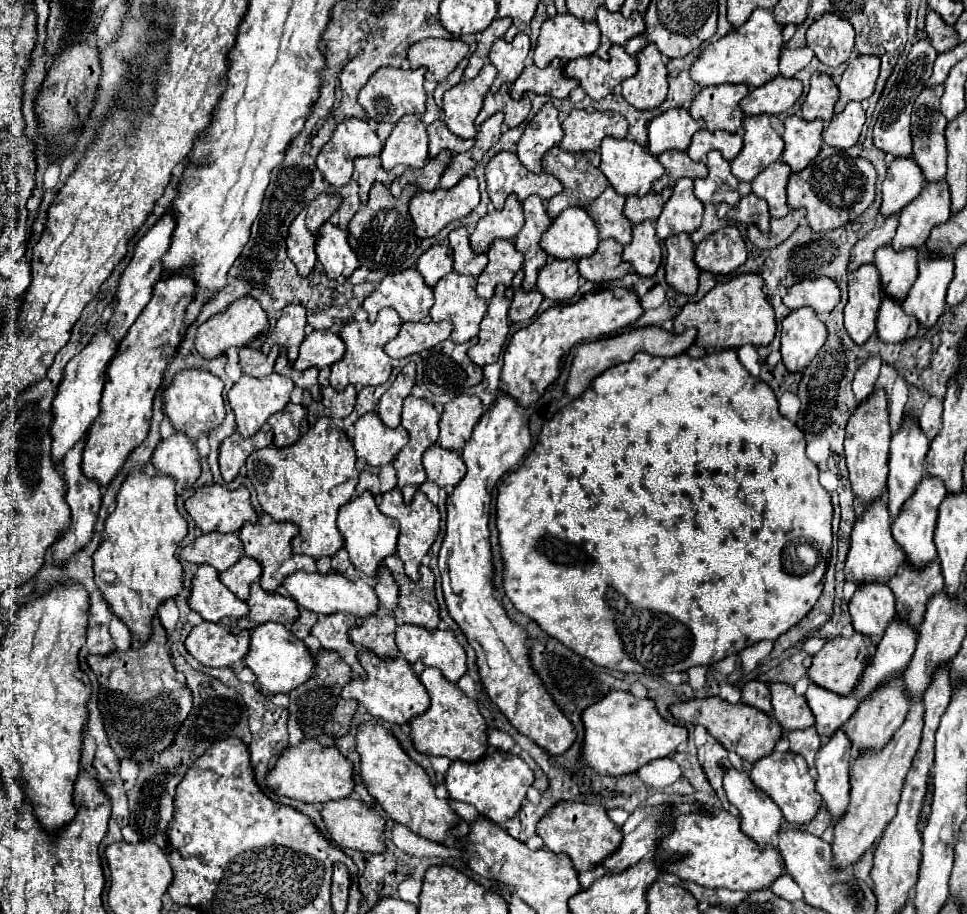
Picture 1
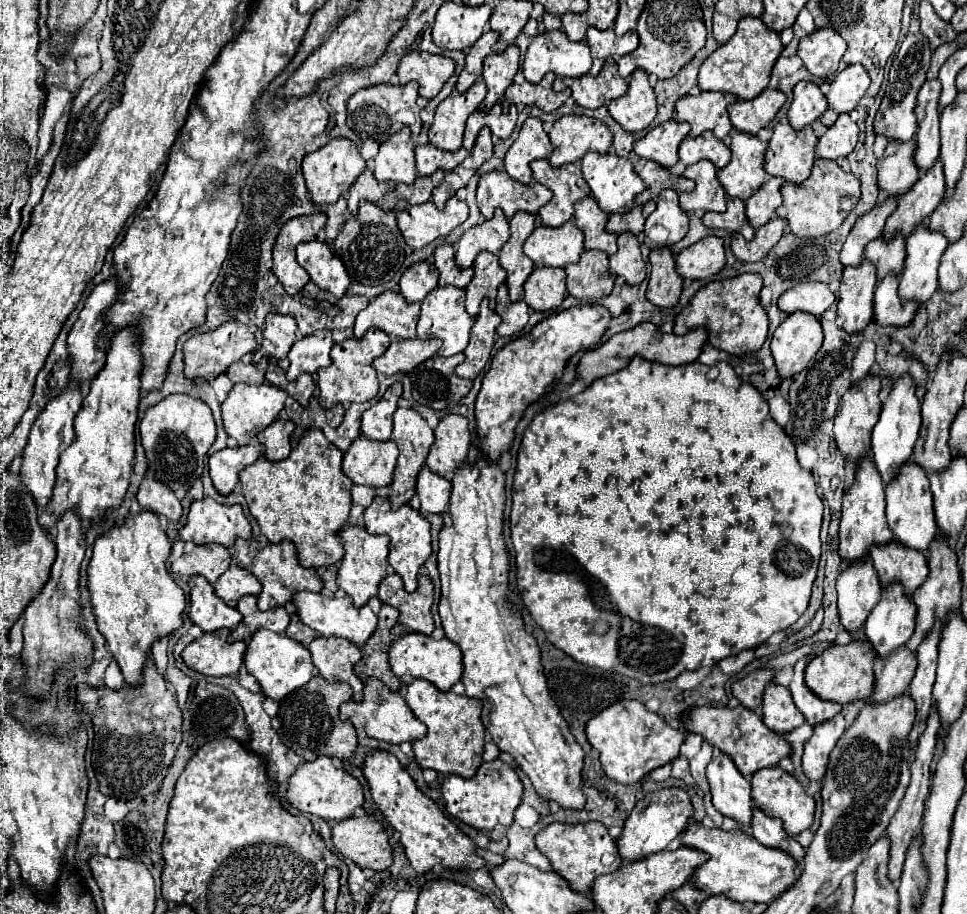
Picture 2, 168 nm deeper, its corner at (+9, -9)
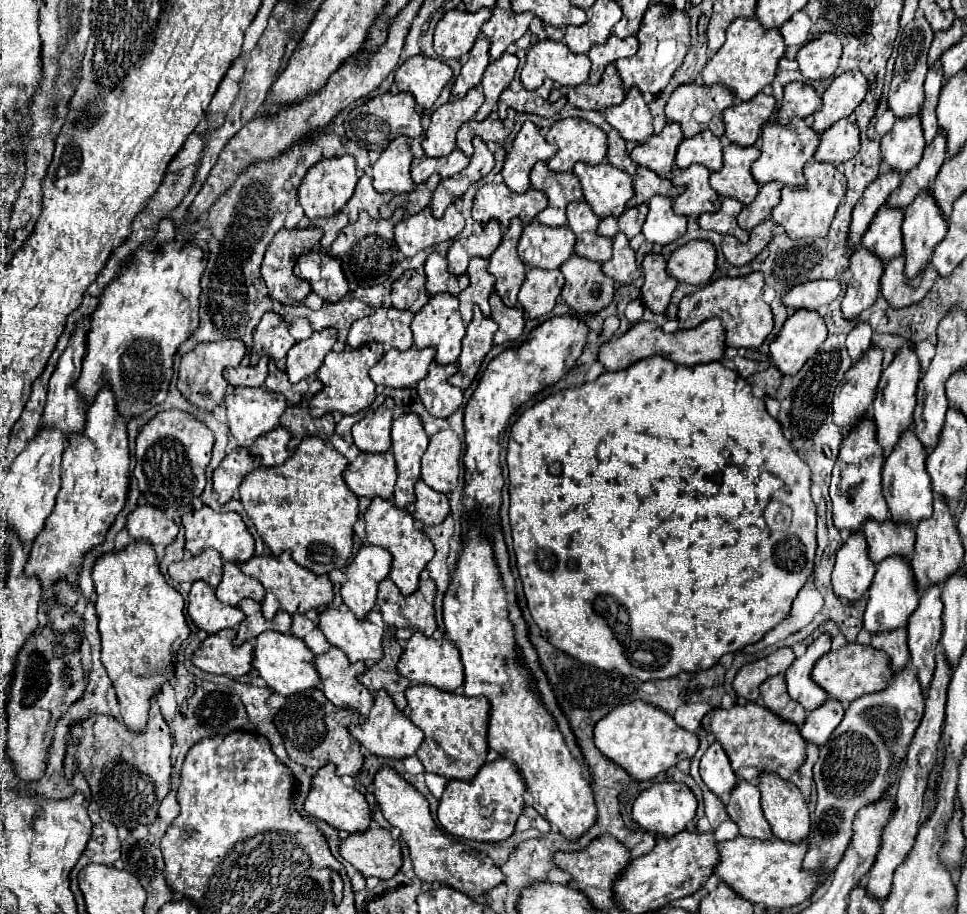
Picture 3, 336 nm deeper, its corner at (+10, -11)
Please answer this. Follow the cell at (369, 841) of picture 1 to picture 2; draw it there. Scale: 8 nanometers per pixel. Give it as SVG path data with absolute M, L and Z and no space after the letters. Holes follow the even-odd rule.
M368 815L338 821L332 827L332 841L334 841L334 847L340 855L352 859L362 869L370 867L374 871L384 871L392 865L392 847L388 843L388 833L380 821L376 821Z

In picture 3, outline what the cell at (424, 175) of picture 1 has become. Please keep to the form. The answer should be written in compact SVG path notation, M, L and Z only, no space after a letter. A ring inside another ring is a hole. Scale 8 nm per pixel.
M431 175L431 177L427 179L427 183L415 185L413 191L395 195L387 205L381 207L381 213L379 213L379 215L387 219L387 217L393 215L395 207L403 207L403 209L407 209L409 215L415 215L415 213L423 211L423 209L431 203L431 195L433 195L433 191L435 191L435 187L437 187L439 181L441 181L439 175Z

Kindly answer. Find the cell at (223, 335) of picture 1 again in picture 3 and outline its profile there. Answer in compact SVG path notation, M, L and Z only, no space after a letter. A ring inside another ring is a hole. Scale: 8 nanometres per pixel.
M223 339L223 341L215 341L215 343L201 343L197 345L193 351L185 353L181 357L181 365L179 365L179 381L177 381L177 389L197 407L203 407L207 411L211 411L215 405L219 405L225 397L225 387L227 381L223 377L223 369L227 365L237 367L241 363L241 359L245 357L247 347L241 339Z

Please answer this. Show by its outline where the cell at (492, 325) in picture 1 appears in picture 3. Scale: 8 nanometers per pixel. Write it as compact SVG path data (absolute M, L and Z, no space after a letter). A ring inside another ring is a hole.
M479 307L473 309L473 321L467 325L467 335L463 339L463 351L459 355L459 371L449 377L449 383L455 387L467 389L475 379L485 355L493 347L493 335L497 323L491 317L485 317Z

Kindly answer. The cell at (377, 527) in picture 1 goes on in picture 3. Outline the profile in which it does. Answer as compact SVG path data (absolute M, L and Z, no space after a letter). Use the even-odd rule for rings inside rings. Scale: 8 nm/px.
M361 545L359 553L347 565L347 581L341 587L343 603L355 613L357 619L363 619L369 609L375 605L377 585L389 575L391 555L377 545Z

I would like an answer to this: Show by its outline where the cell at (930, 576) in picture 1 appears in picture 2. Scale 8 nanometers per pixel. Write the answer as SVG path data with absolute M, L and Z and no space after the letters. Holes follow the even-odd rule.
M898 541L870 549L870 559L874 561L882 585L898 581L908 595L912 595L928 577L926 557L914 549L902 549Z

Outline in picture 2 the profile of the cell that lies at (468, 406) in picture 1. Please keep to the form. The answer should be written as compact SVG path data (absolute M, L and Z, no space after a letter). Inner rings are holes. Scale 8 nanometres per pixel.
M448 413L440 419L440 425L434 429L434 433L436 441L426 457L426 467L440 477L450 477L466 461L468 455L468 419Z

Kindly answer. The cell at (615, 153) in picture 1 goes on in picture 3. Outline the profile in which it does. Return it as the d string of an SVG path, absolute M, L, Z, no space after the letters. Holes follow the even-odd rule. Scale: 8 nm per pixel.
M575 163L573 173L579 177L583 185L585 201L589 201L591 209L603 217L619 217L627 209L627 201L635 195L633 177L611 163Z

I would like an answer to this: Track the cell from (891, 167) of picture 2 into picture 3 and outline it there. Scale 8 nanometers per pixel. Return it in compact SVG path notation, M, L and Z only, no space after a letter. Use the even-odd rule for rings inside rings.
M897 119L893 129L881 139L881 157L891 171L905 175L923 157L925 141L921 119Z

